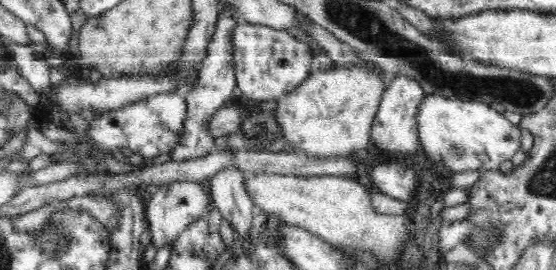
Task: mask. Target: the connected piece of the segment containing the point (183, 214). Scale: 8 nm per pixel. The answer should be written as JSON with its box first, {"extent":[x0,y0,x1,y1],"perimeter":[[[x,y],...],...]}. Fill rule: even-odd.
{"extent":[147,182,213,249],"perimeter":[[[170,182],[157,186],[157,191],[150,196],[147,203],[147,222],[152,234],[152,244],[157,249],[171,245],[191,222],[206,213],[209,203],[213,203],[213,197],[206,196],[198,182]]]}

